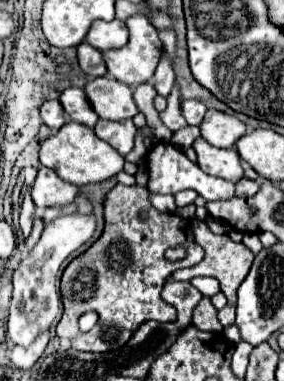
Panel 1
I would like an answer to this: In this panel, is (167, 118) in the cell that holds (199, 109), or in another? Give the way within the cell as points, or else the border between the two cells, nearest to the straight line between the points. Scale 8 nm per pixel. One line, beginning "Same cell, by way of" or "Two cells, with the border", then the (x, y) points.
Two cells, with the border (182, 99), (182, 113), (188, 125)

